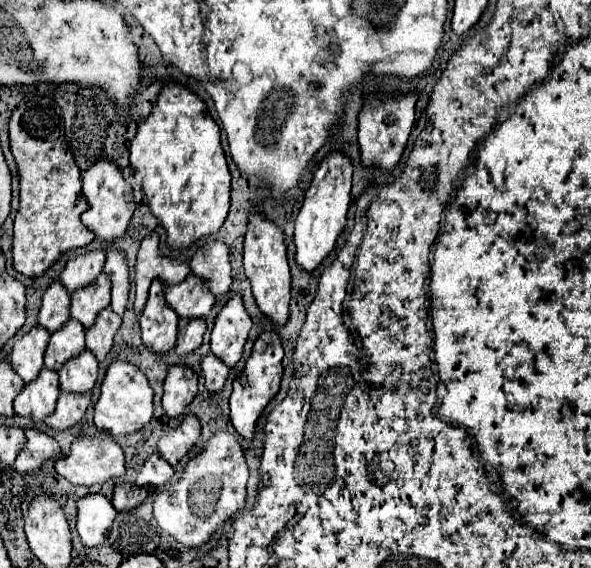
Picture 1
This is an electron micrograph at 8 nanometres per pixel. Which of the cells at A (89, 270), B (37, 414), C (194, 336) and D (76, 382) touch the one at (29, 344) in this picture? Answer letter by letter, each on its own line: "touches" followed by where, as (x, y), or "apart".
A: apart
B: touches (35, 377)
C: apart
D: apart

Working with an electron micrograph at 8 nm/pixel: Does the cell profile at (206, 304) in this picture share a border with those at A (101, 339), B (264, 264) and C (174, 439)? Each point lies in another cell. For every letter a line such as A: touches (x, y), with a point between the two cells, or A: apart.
A: apart
B: apart
C: apart

